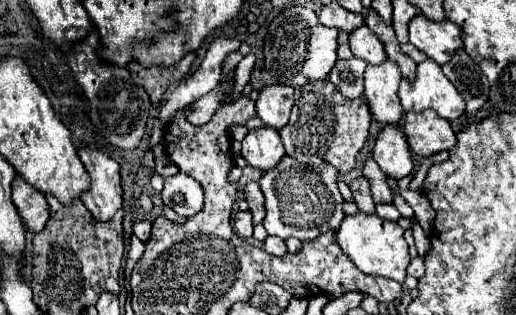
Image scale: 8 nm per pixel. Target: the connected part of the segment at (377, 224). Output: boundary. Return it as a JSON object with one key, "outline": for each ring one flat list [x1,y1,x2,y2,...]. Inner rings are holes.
{"outline":[[357,212,353,216,345,216,339,234,337,234,339,246,347,252,347,256,355,262,355,266,365,272,365,274,373,274,373,276,385,276,391,278,399,284,403,284,405,276,407,276,407,266,411,262,409,252,407,252,407,242,403,238,403,228,397,222,379,218,377,214,365,214,365,212]]}

